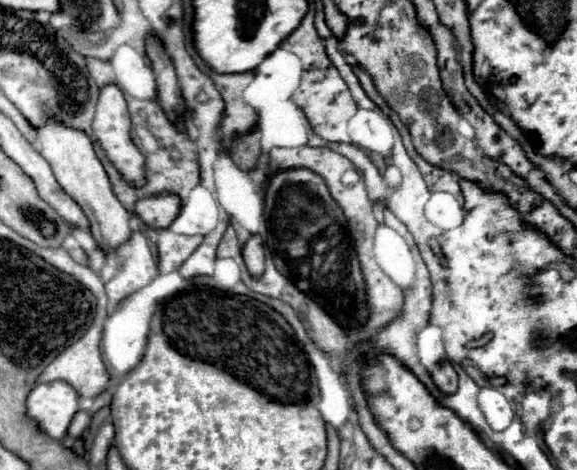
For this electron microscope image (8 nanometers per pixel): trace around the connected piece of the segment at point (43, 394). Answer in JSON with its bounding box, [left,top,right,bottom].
[25,382,79,440]

